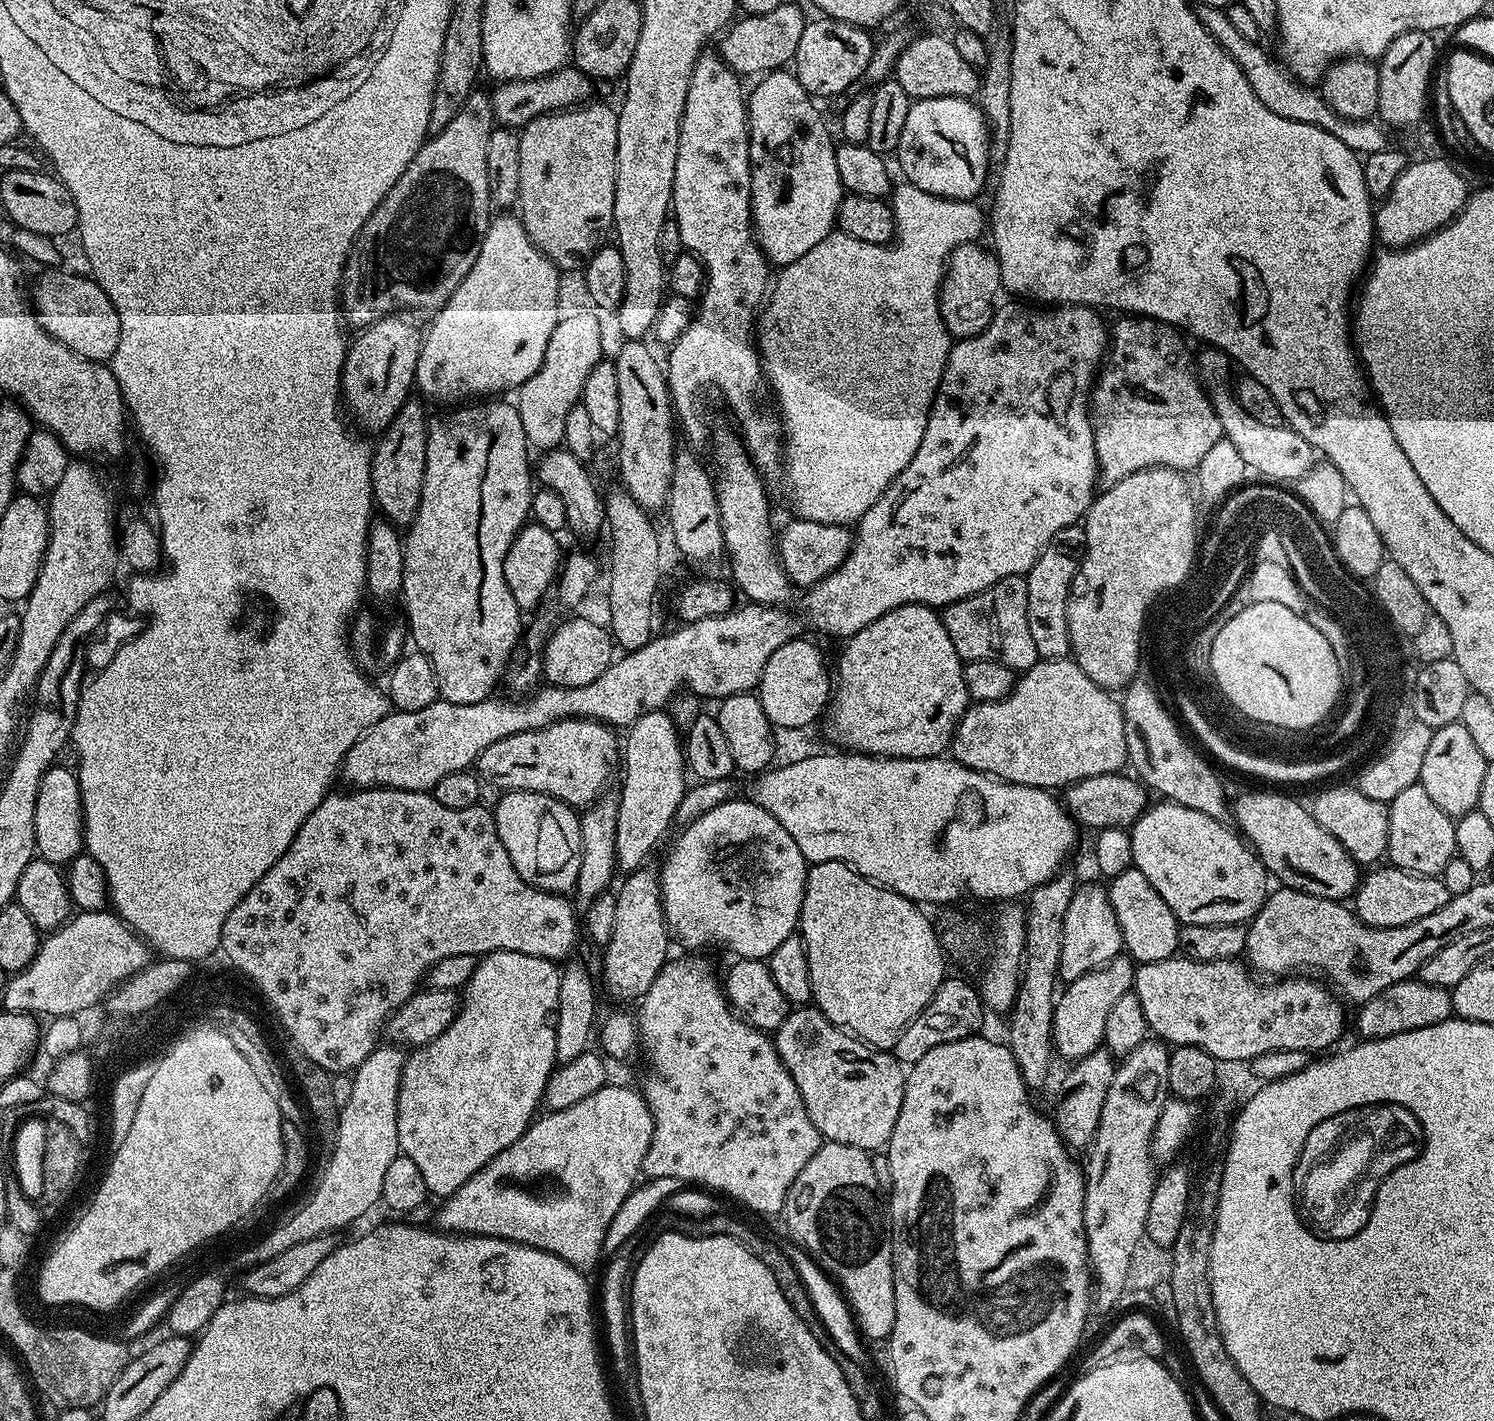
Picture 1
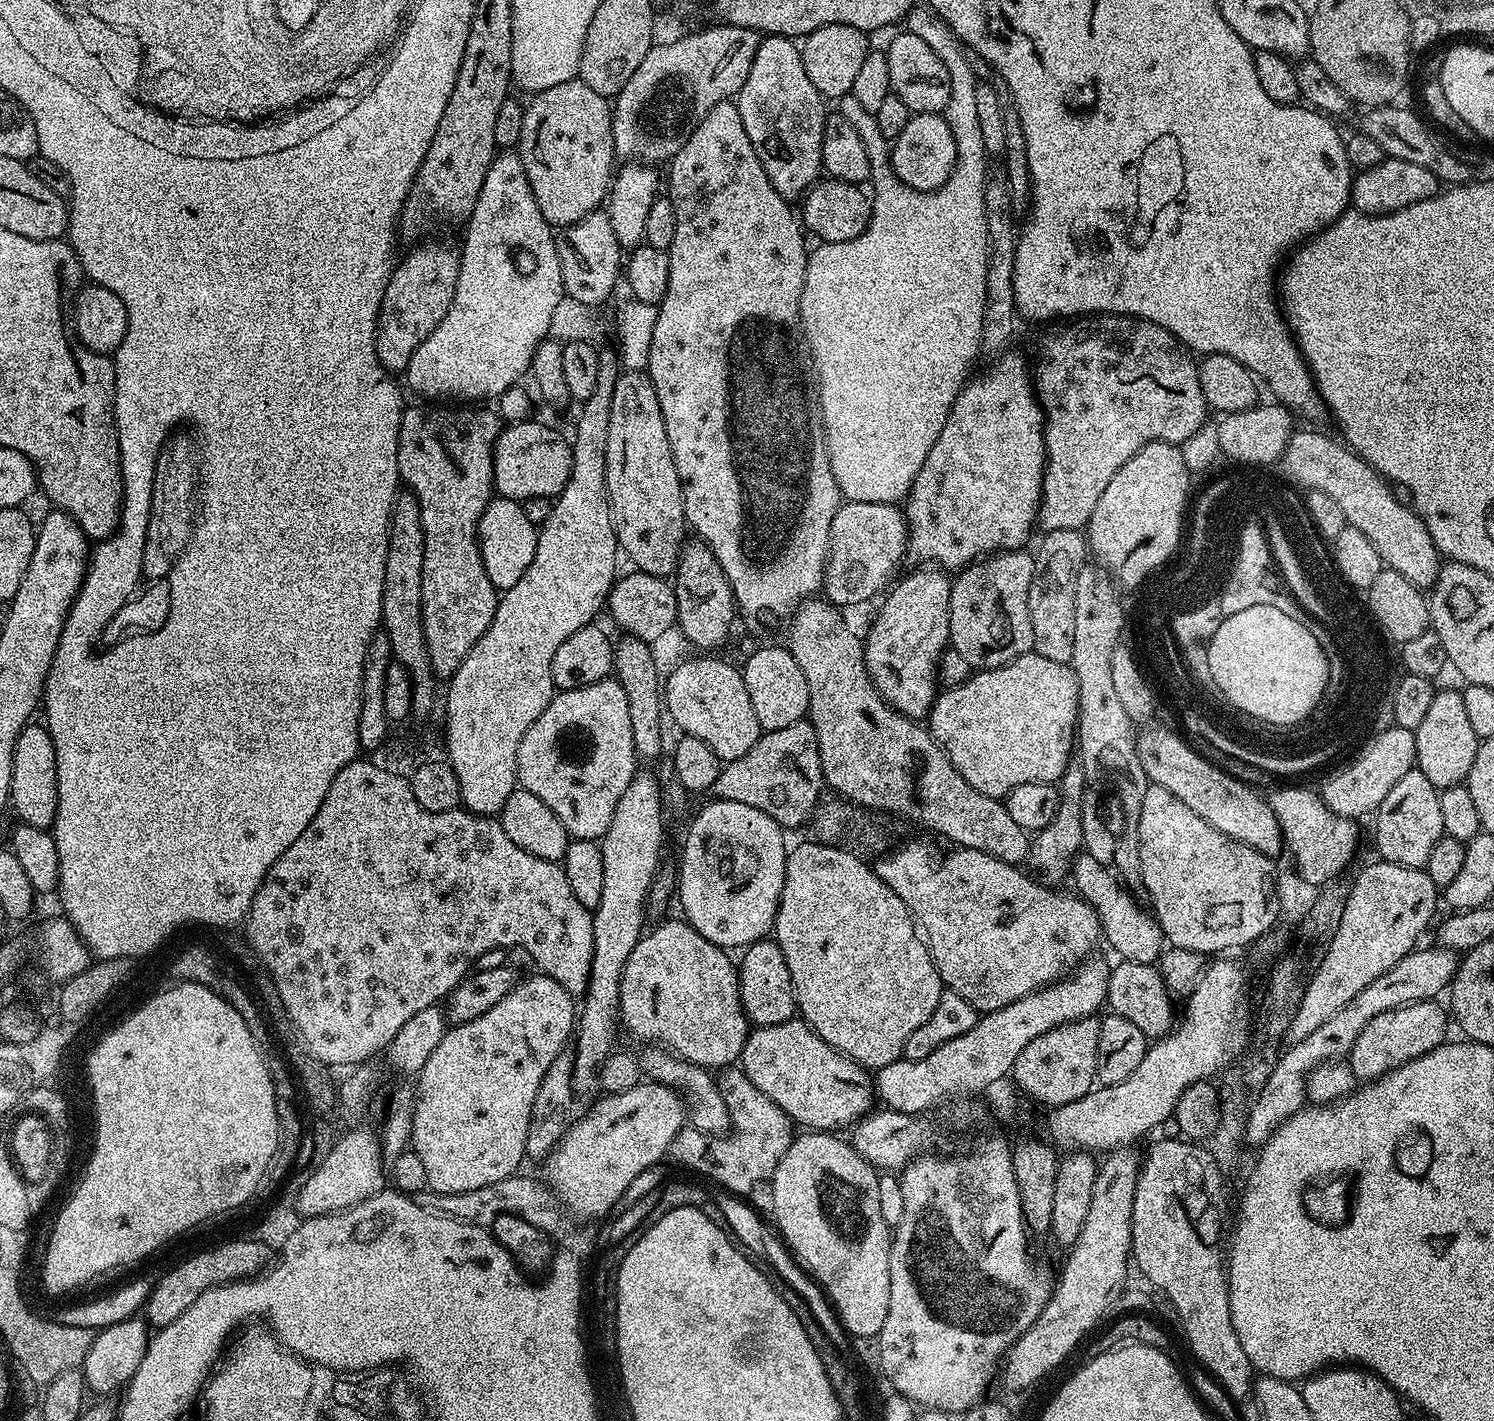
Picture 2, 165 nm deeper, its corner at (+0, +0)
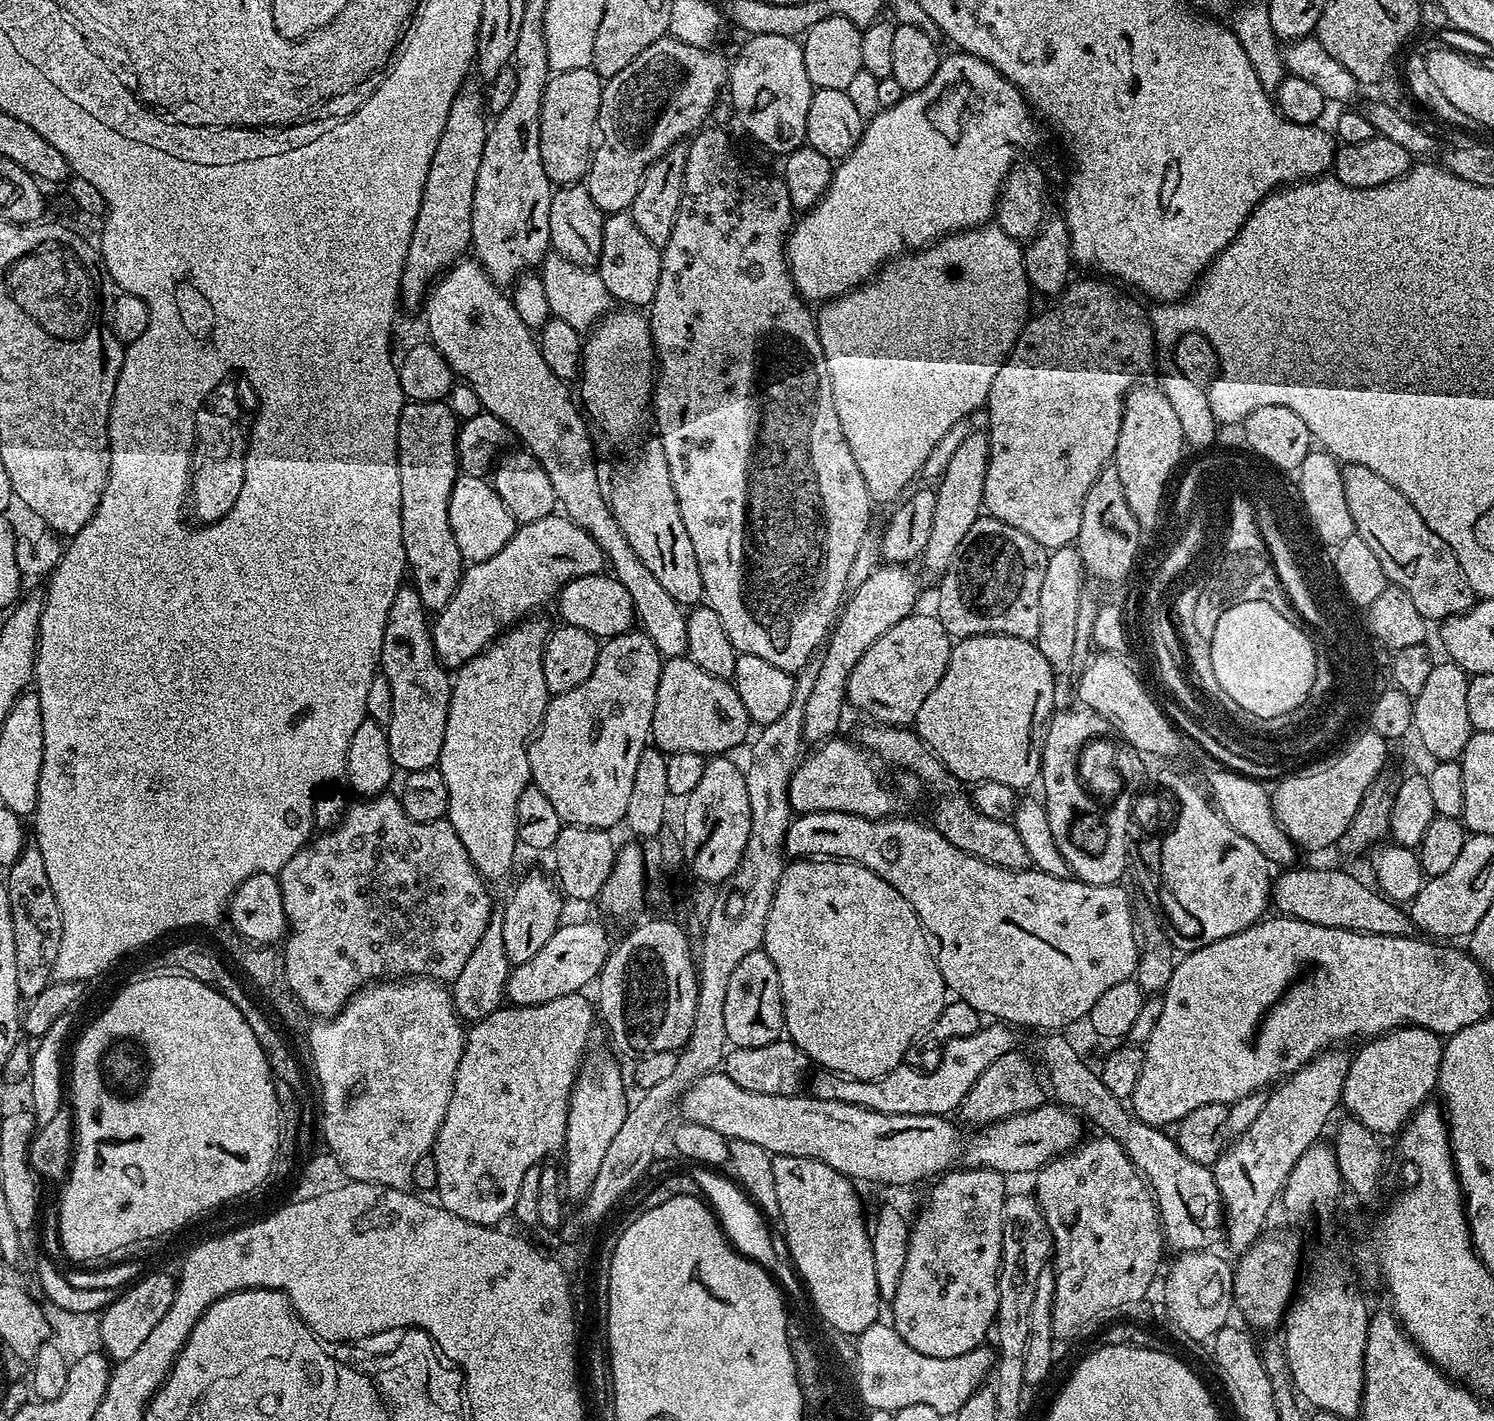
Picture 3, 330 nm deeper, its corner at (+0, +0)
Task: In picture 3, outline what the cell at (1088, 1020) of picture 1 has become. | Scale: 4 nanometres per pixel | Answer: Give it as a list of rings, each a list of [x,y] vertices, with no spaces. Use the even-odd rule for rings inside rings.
[[[1020,1050],[1002,1054],[1002,1058],[997,1058],[992,1065],[986,1066],[986,1070],[982,1070],[982,1074],[978,1074],[978,1082],[970,1086],[970,1094],[962,1098],[958,1116],[968,1124],[976,1124],[972,1126],[987,1126],[1039,1108],[1045,1103],[1046,1088],[1041,1077],[1040,1080],[1036,1077],[1037,1065],[1033,1064],[1020,1053]]]

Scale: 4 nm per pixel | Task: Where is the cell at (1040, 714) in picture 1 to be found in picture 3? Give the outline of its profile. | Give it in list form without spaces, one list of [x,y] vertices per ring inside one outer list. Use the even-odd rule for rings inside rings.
[[[966,636],[952,646],[950,662],[942,682],[930,690],[914,721],[914,731],[948,771],[961,782],[975,786],[982,782],[1003,782],[1017,790],[1035,785],[1040,779],[1044,734],[1057,711],[1057,673],[1046,662],[1042,650],[1031,640],[1013,636]]]

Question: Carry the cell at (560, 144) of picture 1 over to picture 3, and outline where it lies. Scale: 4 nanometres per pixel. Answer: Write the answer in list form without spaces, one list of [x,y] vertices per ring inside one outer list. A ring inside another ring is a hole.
[[[592,68],[549,75],[540,111],[540,153],[542,170],[546,170],[553,185],[575,184],[587,177],[588,166],[592,162],[592,145],[603,89],[601,76]]]

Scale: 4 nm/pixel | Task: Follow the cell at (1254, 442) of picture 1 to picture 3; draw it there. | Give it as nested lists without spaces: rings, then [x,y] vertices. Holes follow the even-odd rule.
[[[1345,463],[1340,473],[1342,486],[1346,490],[1346,504],[1350,506],[1350,518],[1354,518],[1355,535],[1361,536],[1370,550],[1374,550],[1378,562],[1382,562],[1382,570],[1389,585],[1406,590],[1414,606],[1418,606],[1418,614],[1422,614],[1429,622],[1443,622],[1470,610],[1477,603],[1478,597],[1466,582],[1462,566],[1458,566],[1458,558],[1454,558],[1454,550],[1450,550],[1450,546],[1442,542],[1442,538],[1438,538],[1438,534],[1434,534],[1426,522],[1422,522],[1422,514],[1410,506],[1406,494],[1402,494],[1402,490],[1394,490],[1394,486],[1390,486],[1382,474],[1374,474],[1374,470],[1366,470],[1366,466],[1361,464]]]

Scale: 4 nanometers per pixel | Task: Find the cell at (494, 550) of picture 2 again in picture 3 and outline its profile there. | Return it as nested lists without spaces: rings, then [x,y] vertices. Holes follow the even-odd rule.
[[[457,475],[450,494],[450,530],[454,534],[454,542],[458,542],[460,557],[468,564],[486,562],[486,558],[494,558],[506,542],[515,534],[518,527],[516,520],[506,510],[502,498],[492,488],[491,483],[483,476]]]

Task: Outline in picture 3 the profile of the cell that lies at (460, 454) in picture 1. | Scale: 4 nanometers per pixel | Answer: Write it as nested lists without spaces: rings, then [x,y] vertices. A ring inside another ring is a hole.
[[[414,400],[405,403],[398,418],[398,474],[402,478],[402,546],[408,559],[407,571],[416,593],[429,613],[441,612],[458,586],[466,562],[460,557],[458,542],[450,530],[450,494],[458,475],[456,429],[458,419],[444,400]]]

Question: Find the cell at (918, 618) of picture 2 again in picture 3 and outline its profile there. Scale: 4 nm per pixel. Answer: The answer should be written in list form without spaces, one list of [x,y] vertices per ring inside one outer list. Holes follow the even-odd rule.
[[[975,430],[963,439],[935,485],[934,519],[930,525],[930,539],[926,541],[922,557],[922,564],[936,572],[935,574],[943,574],[947,570],[954,558],[954,550],[962,546],[962,538],[966,538],[970,526],[974,526],[974,522],[982,515],[989,458],[988,433]]]

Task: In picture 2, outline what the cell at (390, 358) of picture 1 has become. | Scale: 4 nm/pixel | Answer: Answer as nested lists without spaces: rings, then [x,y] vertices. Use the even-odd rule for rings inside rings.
[[[424,244],[416,248],[404,261],[397,263],[388,279],[386,294],[382,298],[380,314],[376,321],[376,353],[385,372],[403,373],[414,350],[430,338],[430,334],[446,318],[460,273],[460,252],[444,244]]]

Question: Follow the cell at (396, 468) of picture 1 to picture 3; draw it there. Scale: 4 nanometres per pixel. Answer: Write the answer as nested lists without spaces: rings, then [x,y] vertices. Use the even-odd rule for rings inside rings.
[[[402,586],[394,594],[382,634],[379,671],[386,682],[390,682],[394,701],[394,714],[390,714],[390,722],[386,725],[393,765],[399,771],[401,768],[404,774],[437,767],[442,738],[446,738],[453,677],[436,656],[430,616],[415,587]]]

